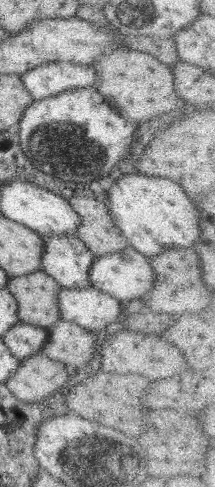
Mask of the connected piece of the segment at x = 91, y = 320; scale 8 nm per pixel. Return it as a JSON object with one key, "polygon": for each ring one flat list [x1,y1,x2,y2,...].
{"polygon":[[92,286,81,289,59,289,61,318,91,330,105,330,120,320,122,304,119,299]]}

